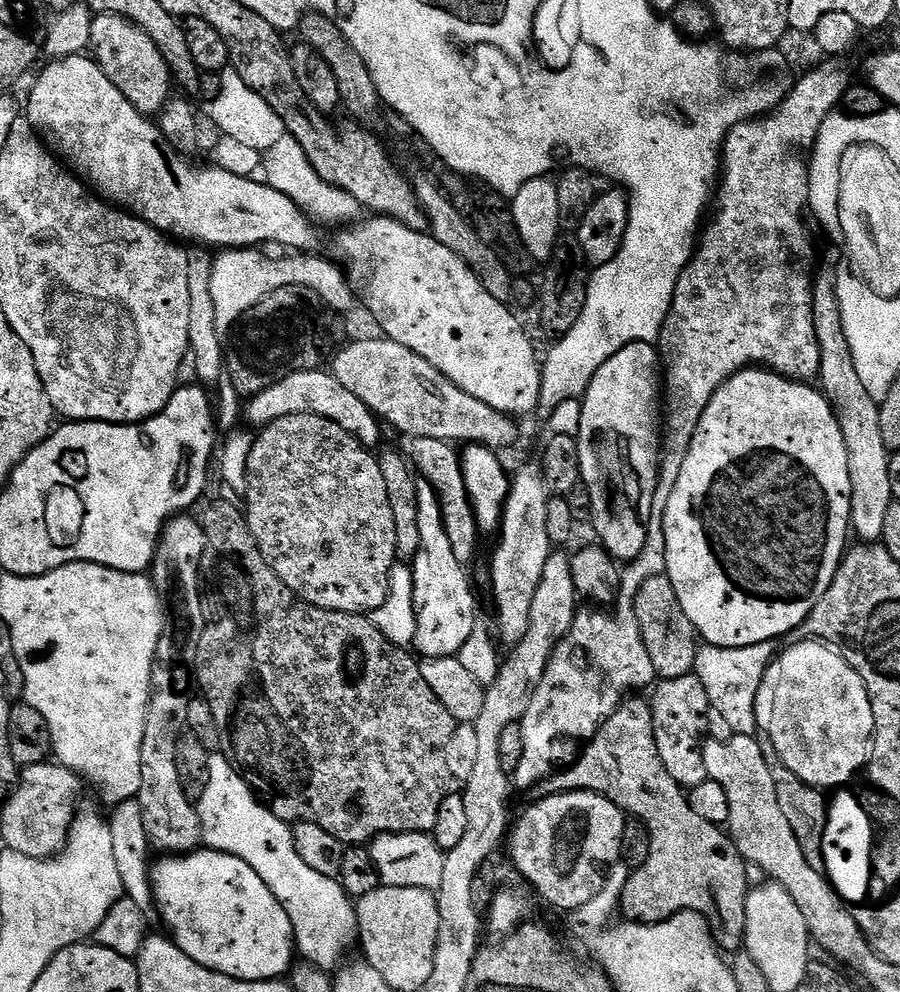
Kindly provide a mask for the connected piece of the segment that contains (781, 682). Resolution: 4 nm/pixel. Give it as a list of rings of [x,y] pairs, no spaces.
[[[811,638],[798,642],[765,672],[757,694],[757,726],[771,735],[779,757],[790,771],[795,769],[800,776],[816,783],[835,783],[836,778],[848,776],[856,768],[859,744],[872,732],[869,694],[858,672],[835,649]]]

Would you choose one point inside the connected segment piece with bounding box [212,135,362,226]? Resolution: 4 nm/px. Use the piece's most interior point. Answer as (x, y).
(286, 169)

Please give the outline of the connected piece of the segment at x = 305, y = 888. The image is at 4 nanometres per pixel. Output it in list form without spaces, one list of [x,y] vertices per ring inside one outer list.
[[[213,754],[210,758],[210,782],[206,782],[206,794],[202,794],[202,798],[198,802],[200,835],[203,843],[216,852],[234,854],[238,858],[242,858],[242,862],[246,862],[246,866],[254,866],[258,878],[262,878],[262,882],[266,882],[266,886],[270,886],[274,898],[278,898],[282,910],[286,910],[286,914],[290,918],[297,953],[307,963],[315,964],[323,972],[335,973],[345,963],[344,955],[347,954],[351,944],[353,947],[356,936],[356,905],[353,897],[346,894],[339,879],[326,874],[318,874],[318,870],[306,866],[306,862],[302,862],[302,858],[298,858],[292,841],[292,828],[275,816],[258,799],[252,787],[244,781],[243,776],[234,767],[233,761],[227,755],[219,755]]]

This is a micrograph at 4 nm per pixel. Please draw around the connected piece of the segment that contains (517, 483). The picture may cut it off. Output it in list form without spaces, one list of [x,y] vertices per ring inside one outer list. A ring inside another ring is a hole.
[[[539,463],[526,465],[517,476],[515,473],[511,477],[508,501],[504,503],[504,517],[500,520],[500,541],[492,556],[492,596],[496,599],[494,632],[501,645],[514,646],[523,638],[534,593],[538,591],[538,582],[542,582],[542,570],[546,570],[548,557],[554,551],[554,545],[546,534],[546,506],[549,499],[548,485],[544,483],[544,472]]]

